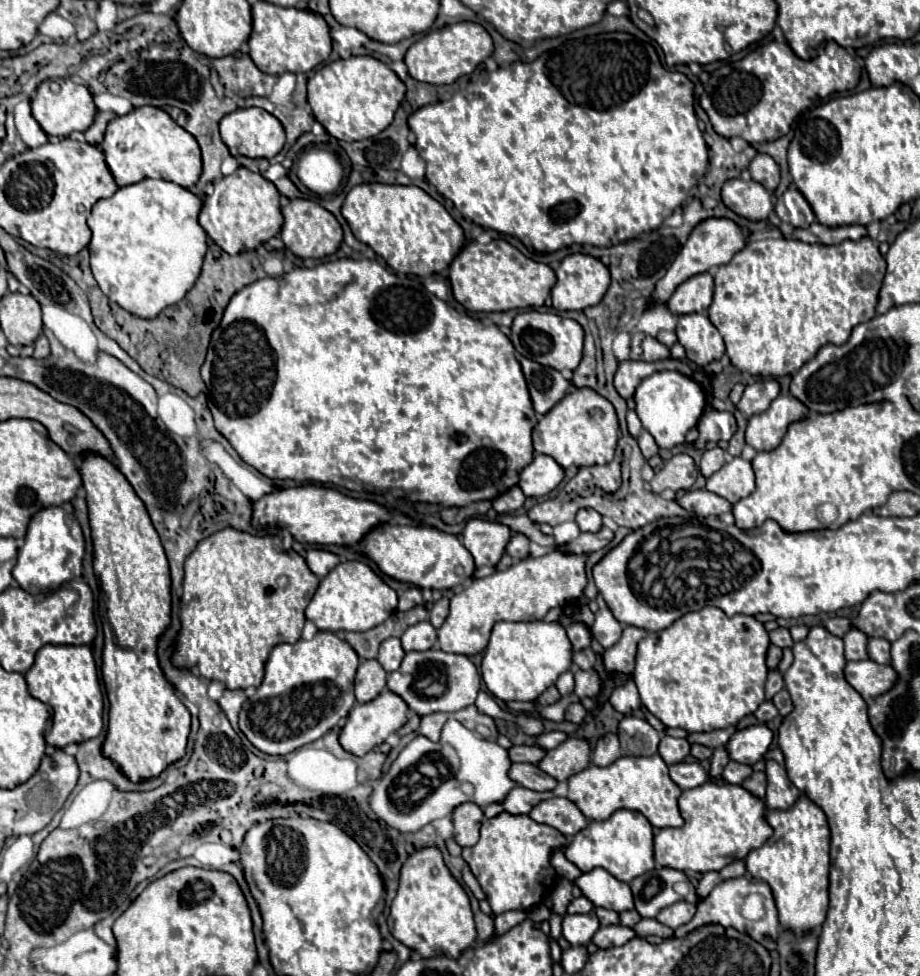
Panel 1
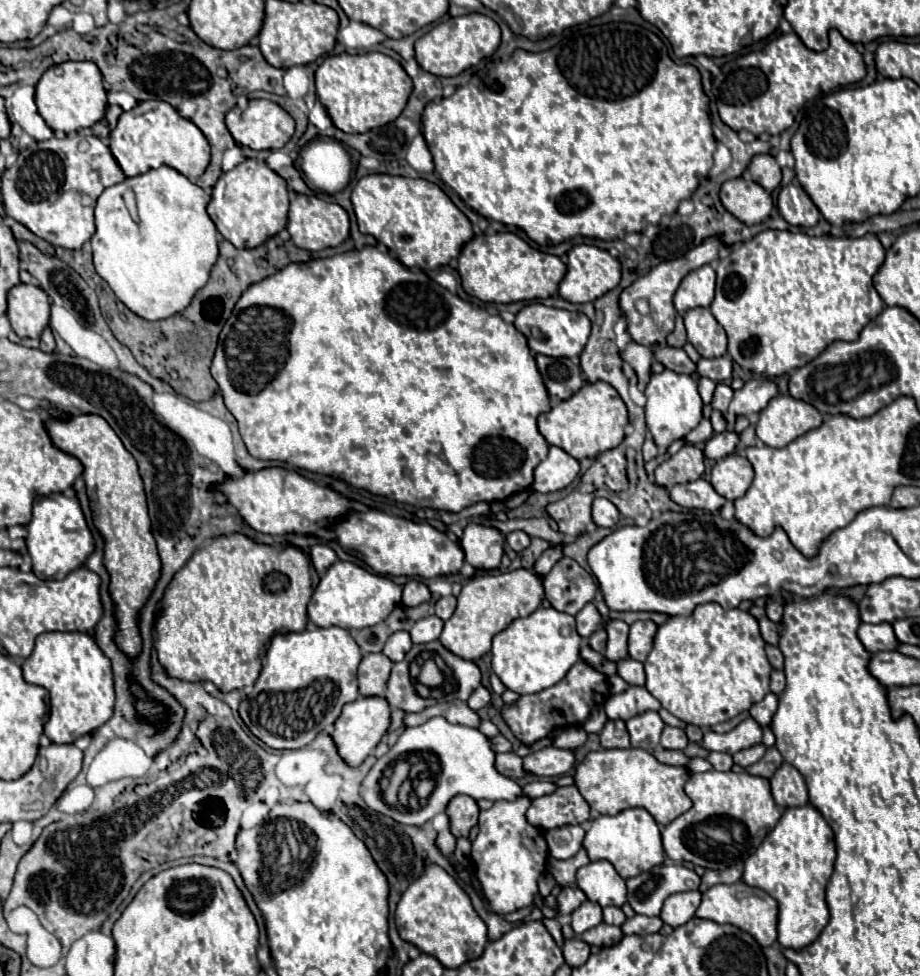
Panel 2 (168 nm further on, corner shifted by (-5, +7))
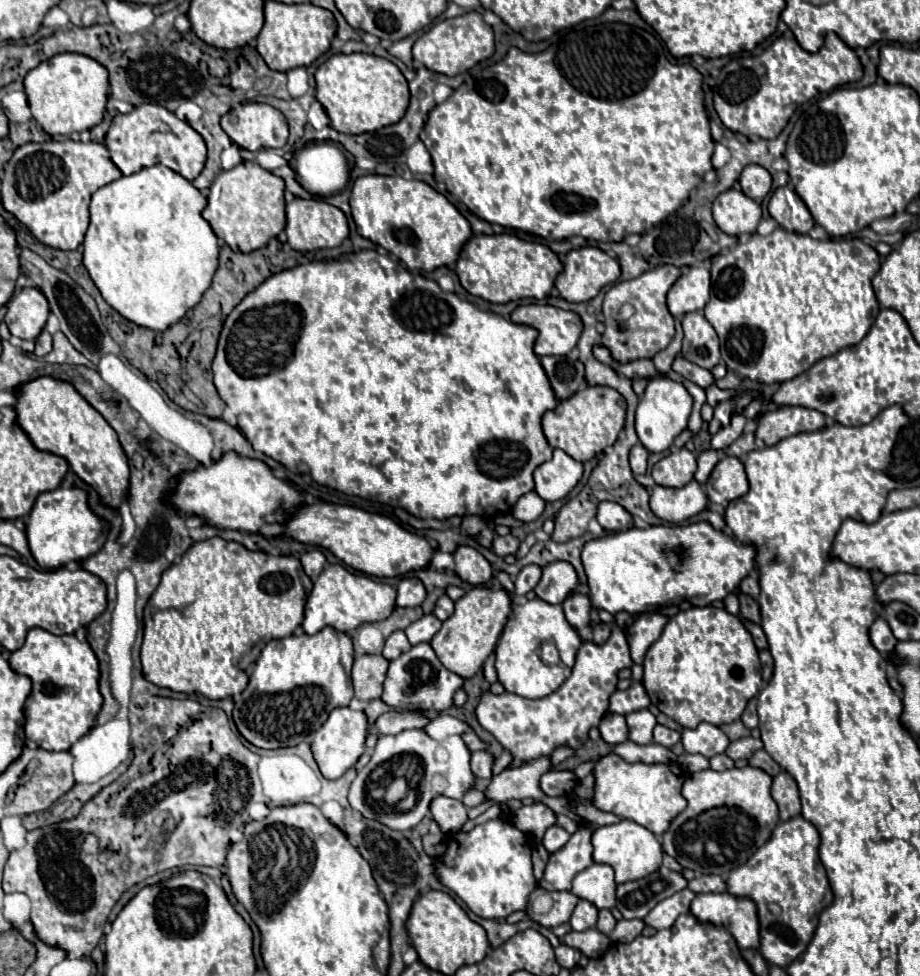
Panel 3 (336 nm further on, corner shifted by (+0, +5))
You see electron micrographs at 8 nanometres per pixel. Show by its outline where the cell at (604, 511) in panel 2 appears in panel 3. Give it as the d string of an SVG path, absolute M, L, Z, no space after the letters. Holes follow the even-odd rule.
M600 502L596 520L608 532L618 532L630 526L630 514L616 502Z

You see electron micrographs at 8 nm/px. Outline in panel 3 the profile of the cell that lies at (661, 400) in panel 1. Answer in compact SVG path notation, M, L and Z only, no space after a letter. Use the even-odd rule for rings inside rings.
M656 376L648 380L648 386L640 398L636 410L636 434L648 452L664 452L670 448L672 440L686 430L688 416L692 410L692 396L684 388L684 384L674 382L664 376Z

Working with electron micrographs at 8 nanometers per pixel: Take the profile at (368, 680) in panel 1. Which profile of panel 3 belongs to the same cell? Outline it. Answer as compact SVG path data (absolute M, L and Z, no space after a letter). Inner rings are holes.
M356 656L352 666L352 682L356 698L362 702L380 698L386 670L388 660L384 656Z

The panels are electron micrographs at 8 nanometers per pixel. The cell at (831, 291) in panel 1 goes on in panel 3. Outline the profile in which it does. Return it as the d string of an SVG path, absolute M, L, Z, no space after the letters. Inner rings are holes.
M776 228L772 234L768 236L760 236L760 234L752 234L748 240L738 242L734 248L730 248L728 252L716 256L712 260L712 294L710 294L710 302L706 304L706 320L714 326L714 330L718 332L720 338L720 350L722 350L722 360L728 368L736 370L740 376L750 378L750 380L758 380L762 384L772 384L772 382L784 382L790 380L794 376L798 376L800 372L806 372L814 362L818 362L820 358L826 358L830 354L836 354L842 348L848 348L852 344L858 344L868 328L872 326L872 322L876 320L878 312L880 312L880 304L874 296L872 290L872 276L878 272L880 268L880 256L878 252L862 242L860 238L840 238L840 239L814 239L808 234L796 234L796 232L788 232L784 228Z

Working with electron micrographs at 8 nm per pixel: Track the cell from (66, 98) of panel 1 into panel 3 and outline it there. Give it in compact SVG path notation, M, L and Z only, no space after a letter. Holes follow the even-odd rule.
M58 54L46 62L40 62L24 78L28 106L34 120L50 136L76 136L82 130L102 122L108 100L108 72L96 60L84 54Z

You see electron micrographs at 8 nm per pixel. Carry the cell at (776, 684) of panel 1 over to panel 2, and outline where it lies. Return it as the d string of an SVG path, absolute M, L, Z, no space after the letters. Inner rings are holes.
M765 644L765 652L767 652L767 658L769 658L771 666L777 668L777 670L781 670L783 668L783 654L781 654L781 650L777 646Z

